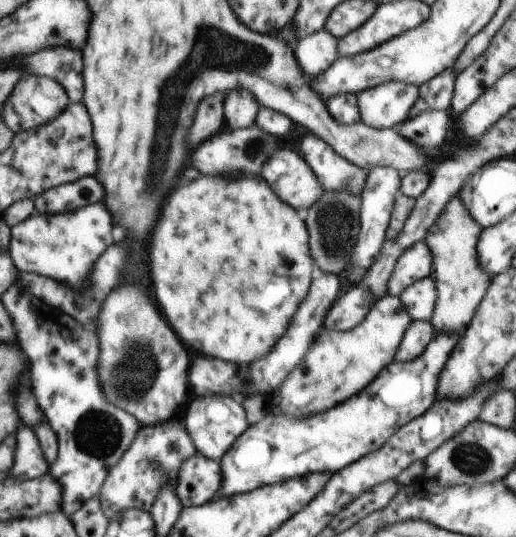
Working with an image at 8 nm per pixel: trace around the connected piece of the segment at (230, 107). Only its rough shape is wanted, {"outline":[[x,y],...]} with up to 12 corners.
{"outline":[[249,92],[227,94],[225,118],[239,130],[255,124],[259,104]]}

